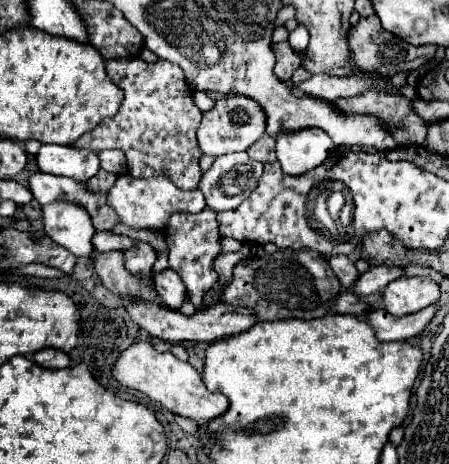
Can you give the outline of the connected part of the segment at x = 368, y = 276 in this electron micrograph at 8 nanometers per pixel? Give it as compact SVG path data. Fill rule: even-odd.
M374 266L368 272L356 278L356 284L350 288L356 296L366 296L374 292L382 292L392 280L402 276L402 268L388 268L388 266Z

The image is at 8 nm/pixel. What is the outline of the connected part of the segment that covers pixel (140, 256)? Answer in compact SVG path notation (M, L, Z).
M138 242L134 248L126 250L126 268L128 268L128 272L132 272L132 276L140 276L142 280L150 278L154 260L156 260L156 252L146 242Z

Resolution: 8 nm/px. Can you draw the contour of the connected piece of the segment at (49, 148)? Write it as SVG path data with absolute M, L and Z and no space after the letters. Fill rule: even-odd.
M44 144L36 156L36 162L42 172L68 176L78 182L90 180L100 170L100 158L96 152L62 144Z

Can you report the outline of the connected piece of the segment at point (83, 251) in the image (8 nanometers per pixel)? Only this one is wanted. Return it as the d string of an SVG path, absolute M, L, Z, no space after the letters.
M58 200L44 206L44 232L60 246L76 256L92 254L92 220L84 206L68 200Z

